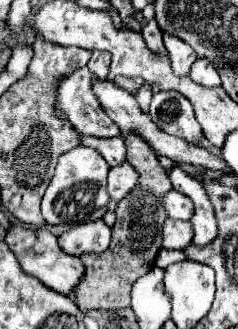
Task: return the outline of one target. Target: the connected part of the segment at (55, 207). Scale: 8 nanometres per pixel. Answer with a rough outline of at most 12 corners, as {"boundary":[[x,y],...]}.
{"boundary":[[93,148],[59,156],[41,200],[47,224],[107,206],[109,164]]}

